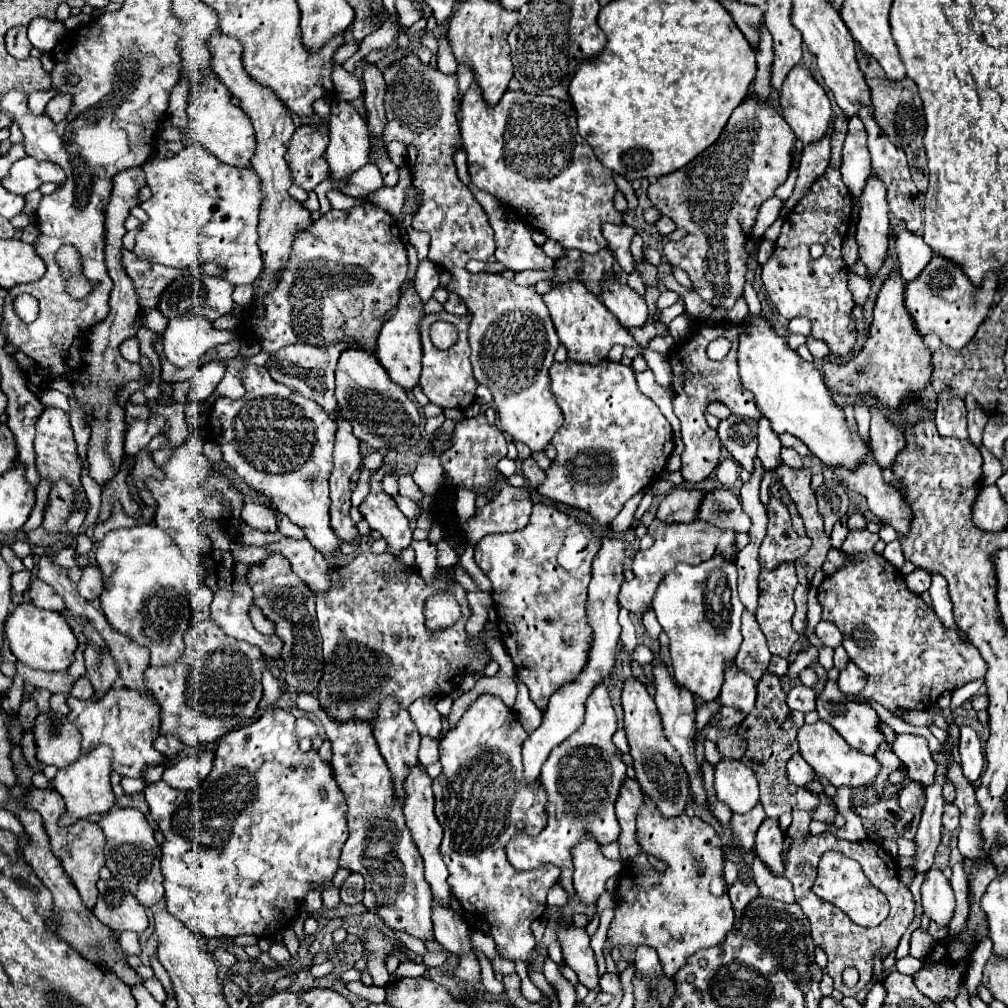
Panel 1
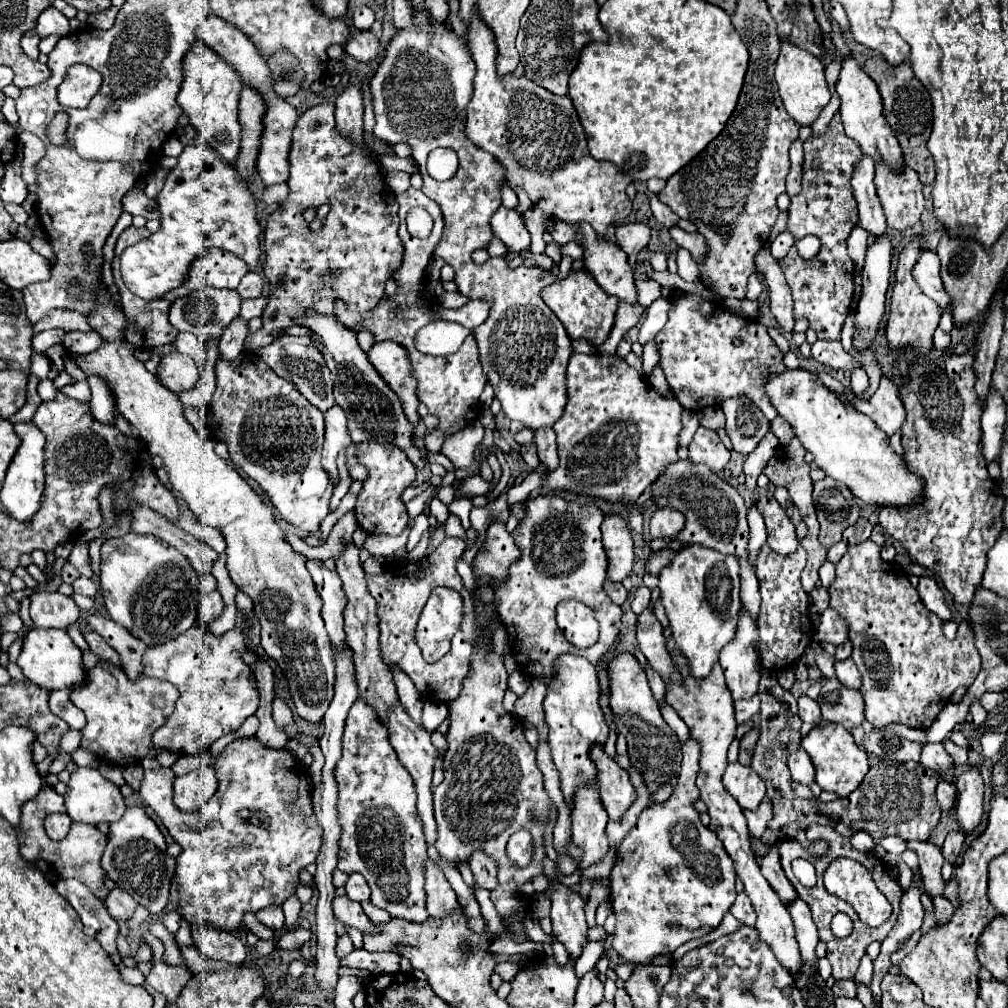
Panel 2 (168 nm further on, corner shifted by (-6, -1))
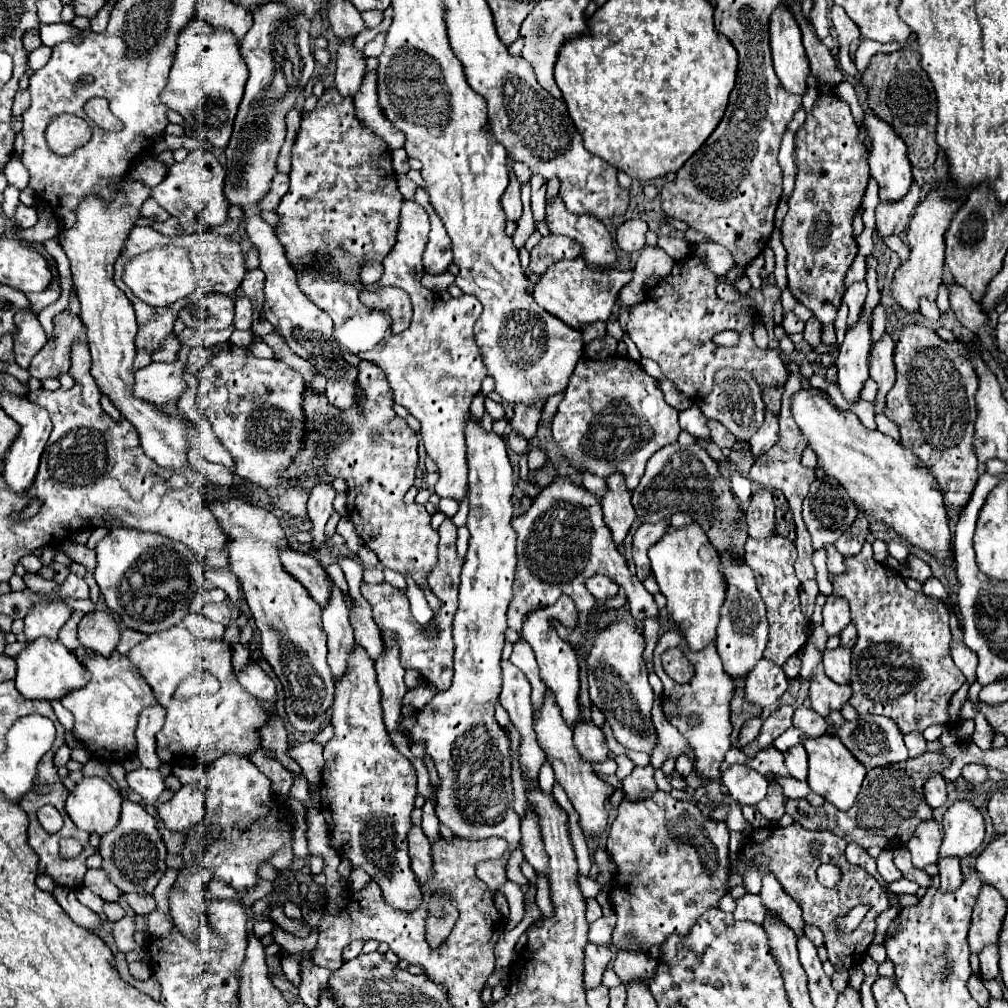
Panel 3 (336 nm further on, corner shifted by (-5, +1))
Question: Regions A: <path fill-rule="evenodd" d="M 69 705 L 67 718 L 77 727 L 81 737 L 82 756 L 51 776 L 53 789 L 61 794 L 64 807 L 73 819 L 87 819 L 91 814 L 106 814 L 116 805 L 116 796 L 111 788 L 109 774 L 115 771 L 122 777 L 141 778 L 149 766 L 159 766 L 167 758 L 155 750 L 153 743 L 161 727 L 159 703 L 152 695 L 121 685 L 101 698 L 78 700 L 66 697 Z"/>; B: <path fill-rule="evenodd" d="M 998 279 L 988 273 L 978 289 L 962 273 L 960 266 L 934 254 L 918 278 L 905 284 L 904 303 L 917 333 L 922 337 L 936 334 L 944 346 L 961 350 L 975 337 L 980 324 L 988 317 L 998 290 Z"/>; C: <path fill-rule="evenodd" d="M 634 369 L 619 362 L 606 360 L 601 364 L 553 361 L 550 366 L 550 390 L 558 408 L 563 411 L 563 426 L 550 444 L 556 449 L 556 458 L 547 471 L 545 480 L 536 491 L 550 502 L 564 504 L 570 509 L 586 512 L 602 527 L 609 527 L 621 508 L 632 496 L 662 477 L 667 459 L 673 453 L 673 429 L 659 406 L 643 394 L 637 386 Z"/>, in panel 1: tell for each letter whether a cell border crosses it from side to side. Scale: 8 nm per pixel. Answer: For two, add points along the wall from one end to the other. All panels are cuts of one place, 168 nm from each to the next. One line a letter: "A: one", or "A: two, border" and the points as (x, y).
A: two, border (82, 754), (99, 744), (106, 744), (111, 750), (111, 767), (114, 770)
B: one
C: one

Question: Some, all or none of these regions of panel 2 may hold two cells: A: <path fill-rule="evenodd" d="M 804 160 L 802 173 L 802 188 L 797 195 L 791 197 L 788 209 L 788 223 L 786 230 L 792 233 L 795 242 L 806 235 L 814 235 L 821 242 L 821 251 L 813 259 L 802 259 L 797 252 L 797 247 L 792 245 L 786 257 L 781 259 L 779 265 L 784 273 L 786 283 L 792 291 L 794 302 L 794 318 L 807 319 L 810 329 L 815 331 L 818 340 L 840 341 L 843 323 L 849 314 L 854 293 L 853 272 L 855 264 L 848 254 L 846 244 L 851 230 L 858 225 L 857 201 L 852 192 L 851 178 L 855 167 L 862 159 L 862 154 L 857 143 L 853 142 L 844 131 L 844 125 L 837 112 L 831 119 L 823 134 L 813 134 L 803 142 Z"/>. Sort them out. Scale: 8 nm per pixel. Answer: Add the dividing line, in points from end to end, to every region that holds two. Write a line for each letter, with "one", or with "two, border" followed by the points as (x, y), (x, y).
A: one

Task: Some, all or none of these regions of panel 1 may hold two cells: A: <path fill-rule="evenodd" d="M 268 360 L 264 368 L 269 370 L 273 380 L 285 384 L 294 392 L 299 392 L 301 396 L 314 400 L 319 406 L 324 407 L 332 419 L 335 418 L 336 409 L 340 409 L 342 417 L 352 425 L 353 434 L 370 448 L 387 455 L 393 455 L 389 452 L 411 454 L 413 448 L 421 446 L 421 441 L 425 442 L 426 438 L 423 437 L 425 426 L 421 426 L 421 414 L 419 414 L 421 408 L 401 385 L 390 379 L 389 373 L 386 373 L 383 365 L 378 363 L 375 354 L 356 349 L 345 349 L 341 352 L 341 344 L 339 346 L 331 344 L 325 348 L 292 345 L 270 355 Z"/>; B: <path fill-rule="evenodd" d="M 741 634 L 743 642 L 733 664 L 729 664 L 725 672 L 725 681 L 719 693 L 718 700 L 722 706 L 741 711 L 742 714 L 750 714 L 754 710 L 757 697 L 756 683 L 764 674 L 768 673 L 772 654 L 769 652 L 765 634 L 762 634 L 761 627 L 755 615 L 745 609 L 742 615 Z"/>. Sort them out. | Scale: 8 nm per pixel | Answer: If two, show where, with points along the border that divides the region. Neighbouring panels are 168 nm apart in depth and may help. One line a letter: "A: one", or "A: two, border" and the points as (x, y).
A: two, border (341, 352), (334, 369), (335, 386), (333, 393), (338, 408)
B: two, border (733, 663), (744, 671), (755, 683)

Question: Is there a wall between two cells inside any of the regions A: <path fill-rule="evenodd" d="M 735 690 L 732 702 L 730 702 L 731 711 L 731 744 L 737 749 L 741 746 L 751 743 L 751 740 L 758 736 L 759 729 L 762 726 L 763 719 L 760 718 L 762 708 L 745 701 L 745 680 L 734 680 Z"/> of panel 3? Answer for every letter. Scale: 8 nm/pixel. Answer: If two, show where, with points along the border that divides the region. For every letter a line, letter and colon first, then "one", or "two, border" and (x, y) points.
A: two, border (759, 717), (750, 719), (740, 729), (738, 740), (733, 744)

